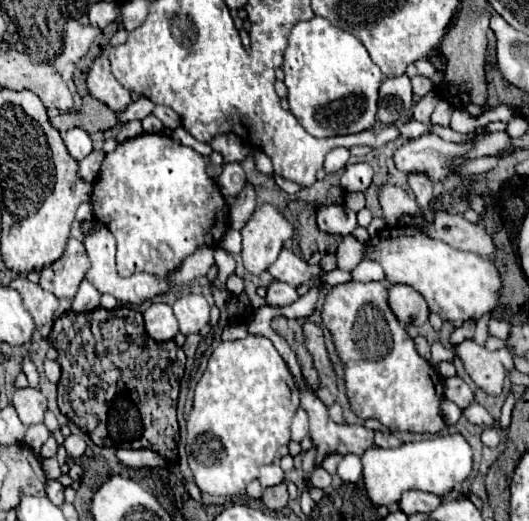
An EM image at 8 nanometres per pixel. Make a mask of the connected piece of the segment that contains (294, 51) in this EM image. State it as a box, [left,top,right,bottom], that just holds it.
[283,16,383,138]

